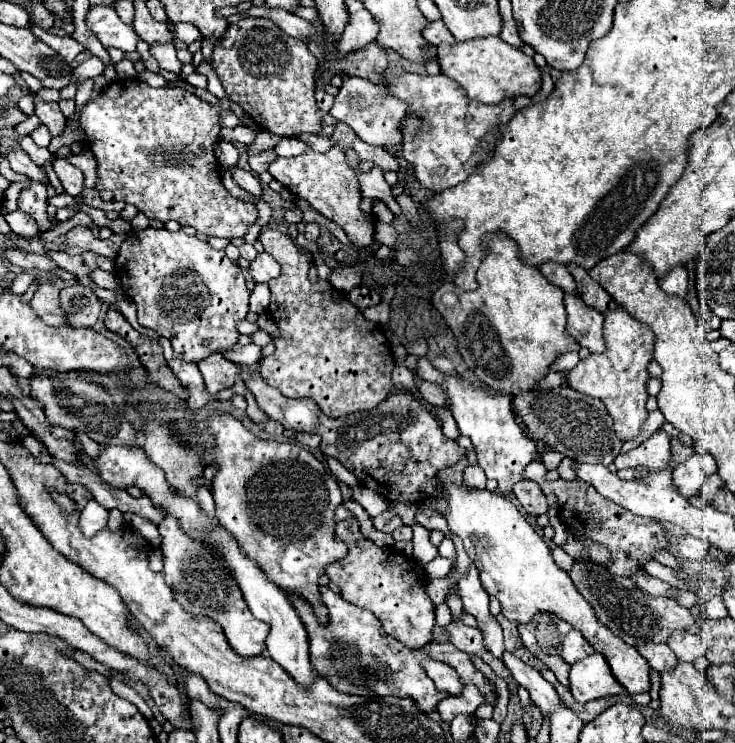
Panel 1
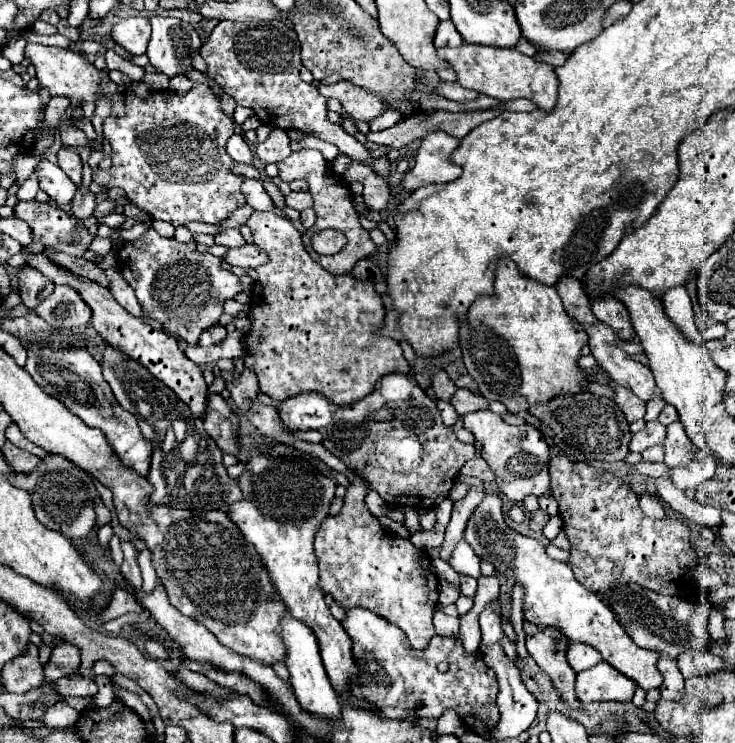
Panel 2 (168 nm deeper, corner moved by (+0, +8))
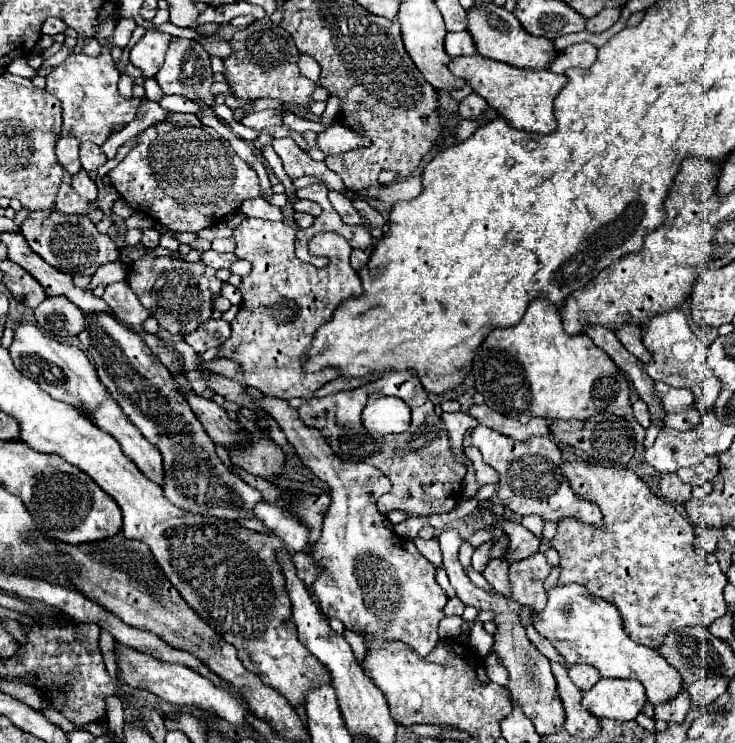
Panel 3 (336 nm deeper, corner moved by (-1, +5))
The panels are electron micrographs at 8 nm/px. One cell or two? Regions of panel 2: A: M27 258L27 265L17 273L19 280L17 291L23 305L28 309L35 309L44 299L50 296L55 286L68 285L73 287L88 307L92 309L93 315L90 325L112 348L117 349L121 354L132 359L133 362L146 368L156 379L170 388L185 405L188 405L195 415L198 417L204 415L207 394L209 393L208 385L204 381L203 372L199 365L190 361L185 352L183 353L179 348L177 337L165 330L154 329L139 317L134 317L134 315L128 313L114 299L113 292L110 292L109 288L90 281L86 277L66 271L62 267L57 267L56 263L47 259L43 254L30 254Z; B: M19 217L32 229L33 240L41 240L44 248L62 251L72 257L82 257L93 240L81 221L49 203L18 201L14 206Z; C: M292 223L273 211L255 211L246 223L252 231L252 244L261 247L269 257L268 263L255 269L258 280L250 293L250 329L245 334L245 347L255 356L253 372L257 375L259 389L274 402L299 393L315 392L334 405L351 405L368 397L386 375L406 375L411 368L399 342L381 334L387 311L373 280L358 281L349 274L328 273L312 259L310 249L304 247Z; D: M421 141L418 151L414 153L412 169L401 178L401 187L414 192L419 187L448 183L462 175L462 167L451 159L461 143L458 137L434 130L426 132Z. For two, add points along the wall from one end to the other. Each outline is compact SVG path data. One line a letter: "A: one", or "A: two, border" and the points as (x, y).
A: two, border (26, 265), (39, 270), (55, 285)
B: one
C: one
D: one

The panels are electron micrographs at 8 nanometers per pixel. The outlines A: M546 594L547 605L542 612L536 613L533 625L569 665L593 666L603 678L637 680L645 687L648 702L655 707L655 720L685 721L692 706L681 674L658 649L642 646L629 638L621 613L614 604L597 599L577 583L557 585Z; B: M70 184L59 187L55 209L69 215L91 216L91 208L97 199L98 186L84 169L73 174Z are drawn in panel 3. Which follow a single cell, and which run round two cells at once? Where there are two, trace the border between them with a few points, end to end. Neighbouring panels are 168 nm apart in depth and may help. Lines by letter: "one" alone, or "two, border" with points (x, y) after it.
A: two, border (683, 686), (674, 697), (654, 706)
B: two, border (69, 185), (81, 195), (93, 204)

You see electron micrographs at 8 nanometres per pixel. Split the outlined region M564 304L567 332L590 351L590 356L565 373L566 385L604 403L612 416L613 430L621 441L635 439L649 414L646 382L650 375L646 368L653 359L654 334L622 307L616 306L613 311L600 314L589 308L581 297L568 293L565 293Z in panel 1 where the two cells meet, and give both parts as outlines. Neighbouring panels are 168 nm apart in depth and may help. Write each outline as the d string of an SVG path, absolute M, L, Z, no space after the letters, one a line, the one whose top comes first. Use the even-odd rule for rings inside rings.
M565 293L567 332L590 354L606 351L603 336L604 314L592 310L579 296Z
M616 306L604 314L603 336L606 351L590 354L579 361L574 369L565 373L565 382L579 393L600 399L612 416L613 430L618 438L623 442L631 441L637 437L649 414L646 382L650 375L646 368L653 359L654 334L624 308Z

